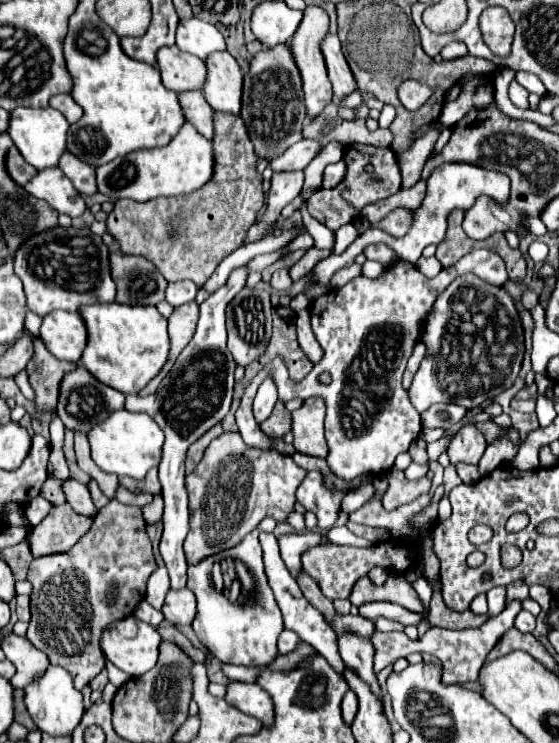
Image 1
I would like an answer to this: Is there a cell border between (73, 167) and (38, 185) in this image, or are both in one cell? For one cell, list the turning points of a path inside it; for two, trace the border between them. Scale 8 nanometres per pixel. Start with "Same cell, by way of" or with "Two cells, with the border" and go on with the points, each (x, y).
Two cells, with the border (57, 166), (65, 173), (65, 176), (67, 176), (67, 178), (71, 180), (73, 186), (75, 186), (75, 188), (86, 198)

